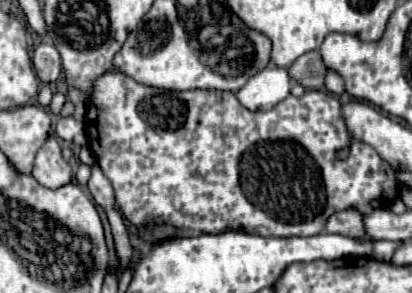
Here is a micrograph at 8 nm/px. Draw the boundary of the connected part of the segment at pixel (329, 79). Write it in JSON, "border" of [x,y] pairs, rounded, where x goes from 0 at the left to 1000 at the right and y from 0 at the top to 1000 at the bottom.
{"border":[[[796,242],[791,249],[791,276],[786,276],[791,304],[811,324],[830,324],[835,317],[835,270],[816,249],[816,242]]]}

